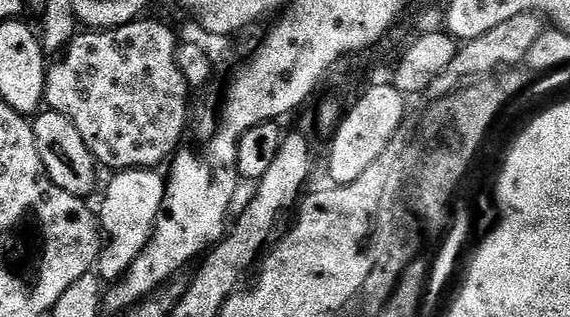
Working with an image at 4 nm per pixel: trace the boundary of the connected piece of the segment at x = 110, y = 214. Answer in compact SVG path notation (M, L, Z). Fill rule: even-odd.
M114 176L107 188L106 199L102 202L102 214L100 210L100 230L104 235L104 245L98 251L96 273L103 283L113 284L128 272L128 268L140 256L140 252L148 244L150 235L154 229L154 219L162 210L162 194L165 193L165 179L146 178L150 176Z

